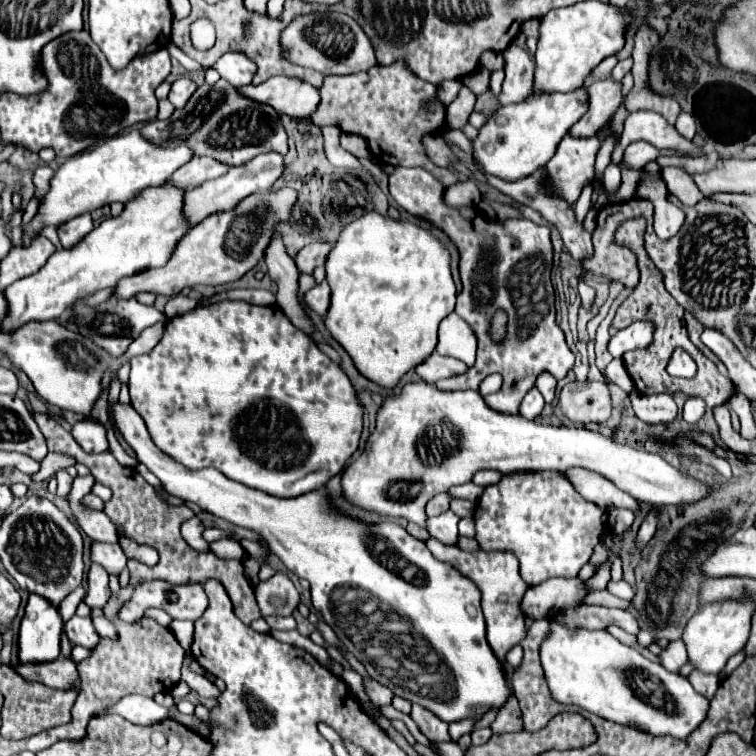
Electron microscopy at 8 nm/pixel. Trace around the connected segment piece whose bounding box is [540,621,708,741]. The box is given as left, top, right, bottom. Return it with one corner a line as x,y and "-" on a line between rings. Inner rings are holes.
552,621
550,635
540,649
540,659
544,665
548,687
556,701
566,705
580,705
592,711
594,715
606,717
620,725
636,725
636,729
644,729
646,733
670,735
684,741
684,737
690,737
696,731
696,727
700,727
708,713
708,699
696,693
686,677
666,671
660,663
646,659
634,647
622,645
608,631
570,631
-
650,669
652,675
662,681
666,693
672,697
676,713
666,713
662,709
648,705
630,687
630,677
636,671
650,673

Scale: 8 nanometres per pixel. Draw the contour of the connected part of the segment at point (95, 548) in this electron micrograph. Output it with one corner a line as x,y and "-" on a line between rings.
92,541
90,553
92,553
92,561
100,563
108,573
120,573
126,567
126,555
120,545

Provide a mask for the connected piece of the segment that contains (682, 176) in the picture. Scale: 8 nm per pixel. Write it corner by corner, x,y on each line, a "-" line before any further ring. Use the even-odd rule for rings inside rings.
664,167
662,175
668,185
668,191
676,195
684,205
696,205
702,199
702,193
692,181
690,173
684,171
682,167

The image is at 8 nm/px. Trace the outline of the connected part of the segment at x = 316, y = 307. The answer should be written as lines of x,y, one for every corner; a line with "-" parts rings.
326,281
314,285
310,291
304,293
304,305
308,309
316,311
318,315
326,315
328,303
330,303
330,287

